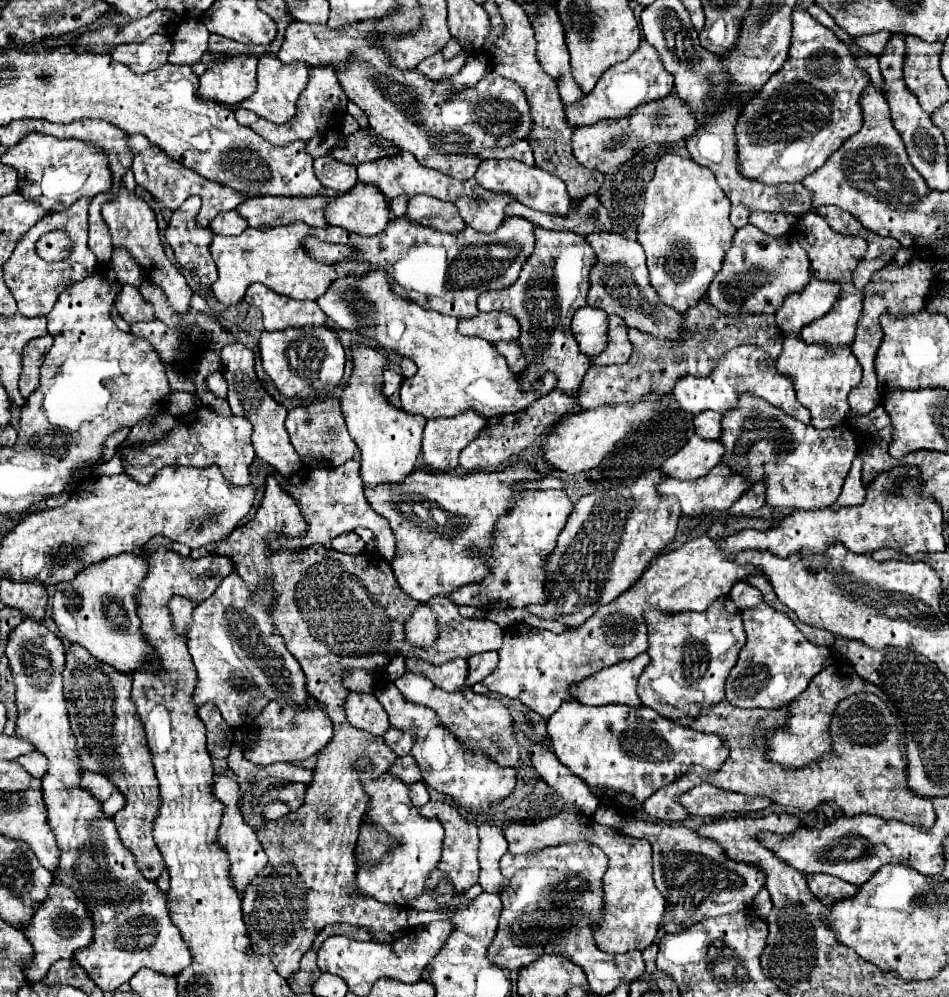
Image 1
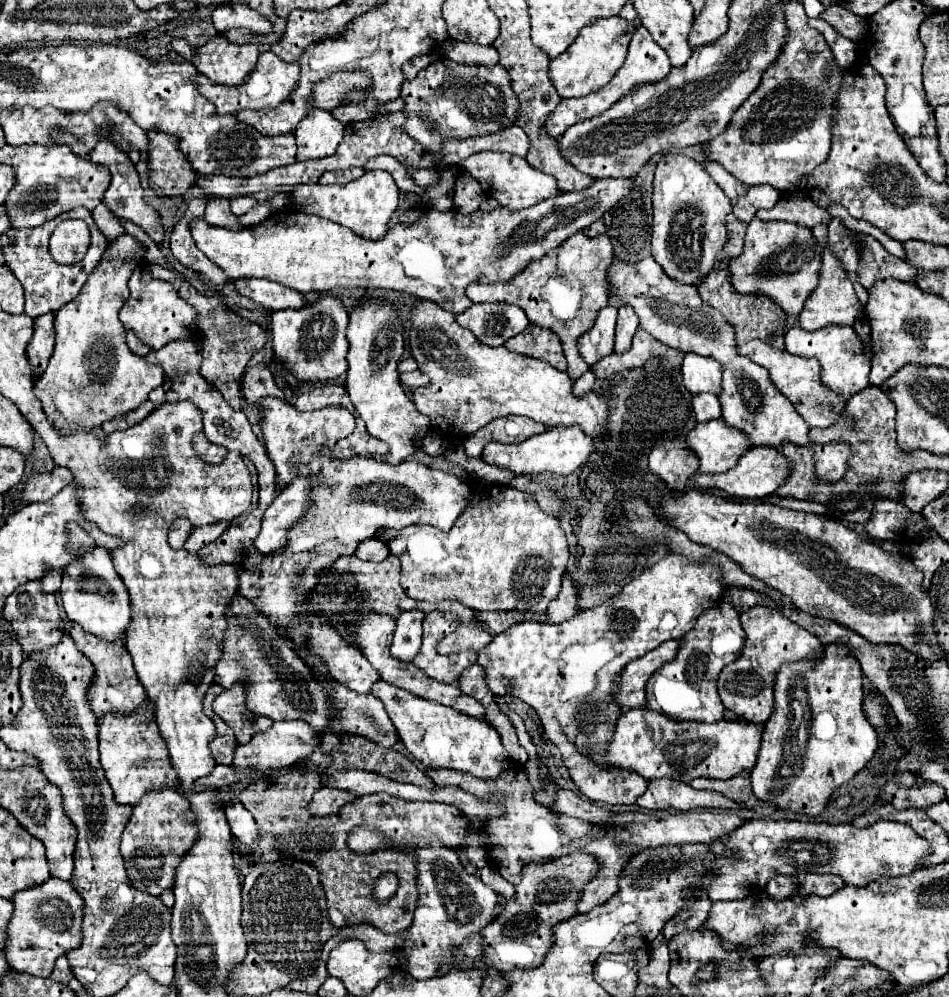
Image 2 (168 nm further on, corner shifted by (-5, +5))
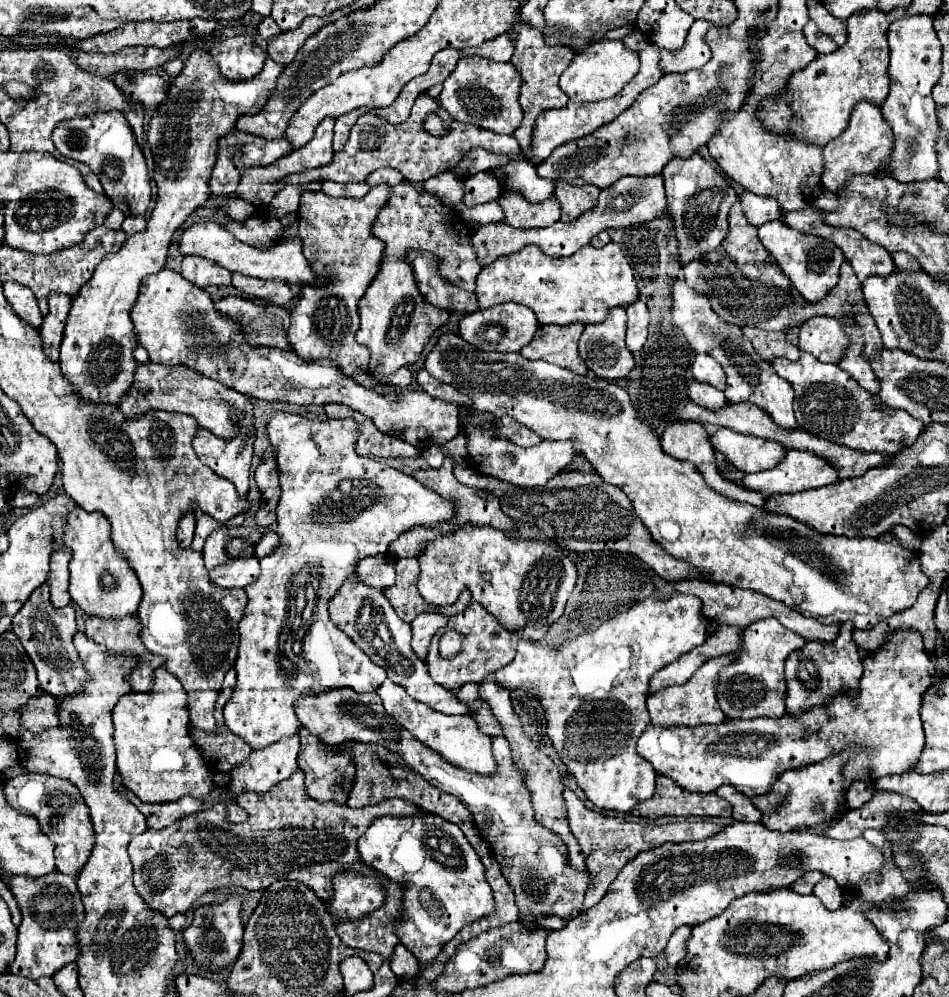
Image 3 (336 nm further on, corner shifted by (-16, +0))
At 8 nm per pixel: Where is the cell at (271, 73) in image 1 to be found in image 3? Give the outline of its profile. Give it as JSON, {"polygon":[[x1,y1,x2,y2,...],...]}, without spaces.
{"polygon":[[196,48,184,62,182,72,170,84,168,98,154,110,148,124,148,144,156,162,154,180,158,198,146,222,146,230,130,236,118,252,108,254,72,300,58,362,66,380,80,390,80,398,118,404,132,386,138,362,132,356,136,342,132,340,134,328,130,308,136,302,138,286,146,274,164,268,172,234,210,198,208,180,216,162,218,138,234,128,240,114,256,114,262,110,282,70,284,66,268,58,256,78,248,82,228,82,220,74,216,62,212,62,210,52,206,48]]}

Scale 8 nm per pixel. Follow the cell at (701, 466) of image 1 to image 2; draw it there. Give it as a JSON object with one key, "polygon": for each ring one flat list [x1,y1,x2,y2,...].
{"polygon":[[721,419,699,423,689,431,685,443,699,459,699,473,723,473,749,449,747,435]]}

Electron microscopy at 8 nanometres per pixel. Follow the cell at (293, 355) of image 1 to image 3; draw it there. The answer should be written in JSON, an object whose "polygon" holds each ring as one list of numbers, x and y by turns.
{"polygon":[[380,184,360,198,330,198,322,192,306,192,300,202,300,228,298,238,304,246,304,256,312,262,314,270,328,270,332,282,328,286,314,286,312,294,298,294,296,306,292,308,292,324,288,340,294,352,302,360,330,358,346,376,360,376,368,372,370,354,366,346,354,340,360,326,358,302,366,292,366,286,374,280,380,268,384,242,372,236,372,224,380,208,390,198,390,186]]}

